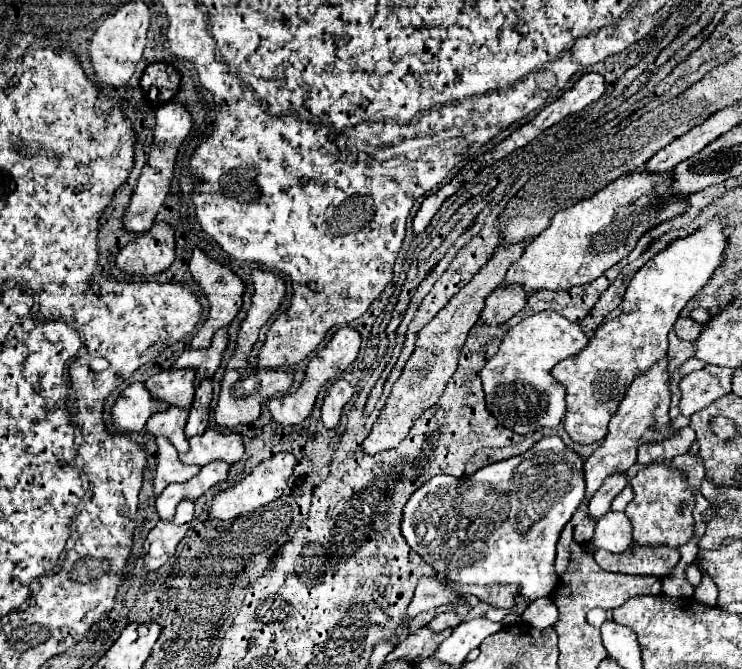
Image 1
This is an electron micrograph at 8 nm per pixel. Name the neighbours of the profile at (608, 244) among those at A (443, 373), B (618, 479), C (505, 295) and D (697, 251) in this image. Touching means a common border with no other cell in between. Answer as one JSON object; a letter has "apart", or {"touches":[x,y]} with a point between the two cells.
{"A":{"touches":[513,263]},"B":"apart","C":{"touches":[519,284]},"D":"apart"}

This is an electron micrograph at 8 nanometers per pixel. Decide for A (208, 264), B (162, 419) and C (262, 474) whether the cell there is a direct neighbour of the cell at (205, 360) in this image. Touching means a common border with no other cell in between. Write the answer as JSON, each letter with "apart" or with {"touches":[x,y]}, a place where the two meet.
{"A":{"touches":[211,339]},"B":"apart","C":"apart"}

